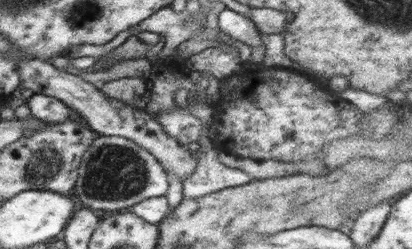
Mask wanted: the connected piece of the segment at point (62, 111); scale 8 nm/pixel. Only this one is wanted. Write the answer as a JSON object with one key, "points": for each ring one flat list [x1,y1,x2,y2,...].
{"points":[[37,93,26,101,26,105,34,118,46,124,69,122,72,112,75,111,58,98]]}

